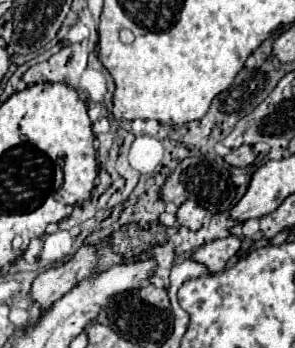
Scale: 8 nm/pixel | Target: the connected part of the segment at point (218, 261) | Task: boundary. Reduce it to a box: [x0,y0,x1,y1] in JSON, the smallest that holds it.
[192,236,242,274]

